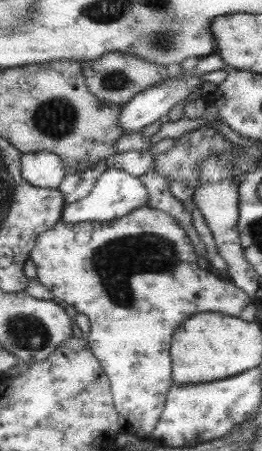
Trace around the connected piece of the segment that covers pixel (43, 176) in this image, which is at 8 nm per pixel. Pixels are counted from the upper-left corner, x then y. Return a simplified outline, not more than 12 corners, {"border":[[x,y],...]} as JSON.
{"border":[[23,154],[23,177],[58,189],[67,170],[60,155]]}

